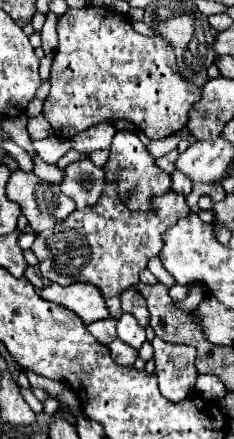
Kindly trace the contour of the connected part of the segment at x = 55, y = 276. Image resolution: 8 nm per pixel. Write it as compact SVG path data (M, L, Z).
M105 184L103 196L93 208L75 210L71 216L67 216L67 220L55 224L55 228L37 234L33 252L39 260L41 276L61 286L71 282L93 284L105 298L111 298L137 284L139 272L145 270L147 262L159 254L163 244L161 234L165 228L173 226L179 218L189 214L185 196L177 192L167 192L163 196L155 196L155 212L133 212L129 208L117 210L117 206L123 202L119 202L115 184Z

